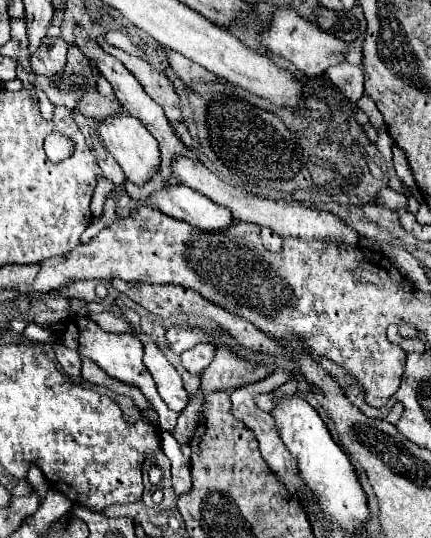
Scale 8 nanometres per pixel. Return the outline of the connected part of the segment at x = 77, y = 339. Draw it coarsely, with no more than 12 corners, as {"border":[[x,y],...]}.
{"border":[[69,318],[55,348],[61,368],[81,376],[91,358],[111,378],[137,386],[171,432],[177,414],[157,394],[133,334]]}

